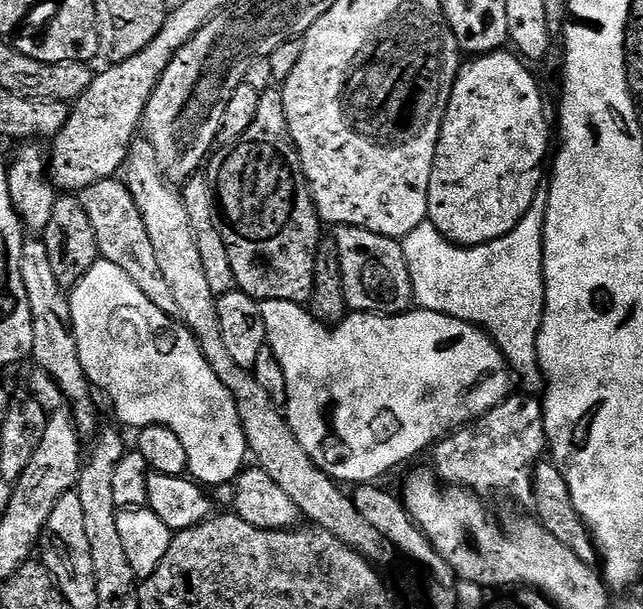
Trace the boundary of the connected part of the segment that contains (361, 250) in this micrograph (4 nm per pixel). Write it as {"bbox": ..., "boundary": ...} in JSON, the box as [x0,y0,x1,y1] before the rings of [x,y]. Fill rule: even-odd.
{"bbox":[334,225,413,316],"boundary":[[[339,225],[334,239],[342,262],[342,282],[346,303],[352,312],[374,312],[401,316],[413,307],[410,270],[403,243],[399,239],[374,234],[358,226]]]}

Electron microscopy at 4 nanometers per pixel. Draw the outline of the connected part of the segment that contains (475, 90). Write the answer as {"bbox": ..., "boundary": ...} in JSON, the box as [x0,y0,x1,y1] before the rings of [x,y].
{"bbox":[428,50,550,244],"boundary":[[[508,50],[487,52],[460,65],[440,127],[428,191],[428,220],[454,244],[488,244],[510,234],[541,195],[546,168],[540,163],[550,156],[548,120],[544,117],[540,88],[527,67],[531,68],[519,55]]]}

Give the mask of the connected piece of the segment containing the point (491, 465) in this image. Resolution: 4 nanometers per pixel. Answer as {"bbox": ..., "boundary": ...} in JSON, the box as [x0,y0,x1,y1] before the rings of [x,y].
{"bbox":[431,394,547,505],"boundary":[[[513,394],[494,406],[494,410],[444,437],[435,445],[431,456],[436,463],[434,471],[445,485],[459,486],[477,494],[501,492],[527,505],[532,498],[534,470],[545,459],[547,448],[543,403],[532,394]]]}

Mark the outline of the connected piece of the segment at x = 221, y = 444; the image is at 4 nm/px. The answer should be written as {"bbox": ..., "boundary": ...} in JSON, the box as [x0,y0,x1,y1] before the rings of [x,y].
{"bbox":[71,259,249,486],"boundary":[[[106,259],[97,260],[95,266],[71,289],[72,321],[78,342],[78,354],[82,358],[82,370],[86,370],[93,389],[108,395],[116,416],[133,430],[149,428],[155,424],[166,426],[178,434],[182,446],[186,446],[188,472],[191,479],[204,486],[231,484],[245,467],[249,455],[248,443],[238,418],[238,410],[230,390],[222,386],[218,374],[206,362],[195,336],[179,319],[166,315],[134,282],[122,266]]]}

